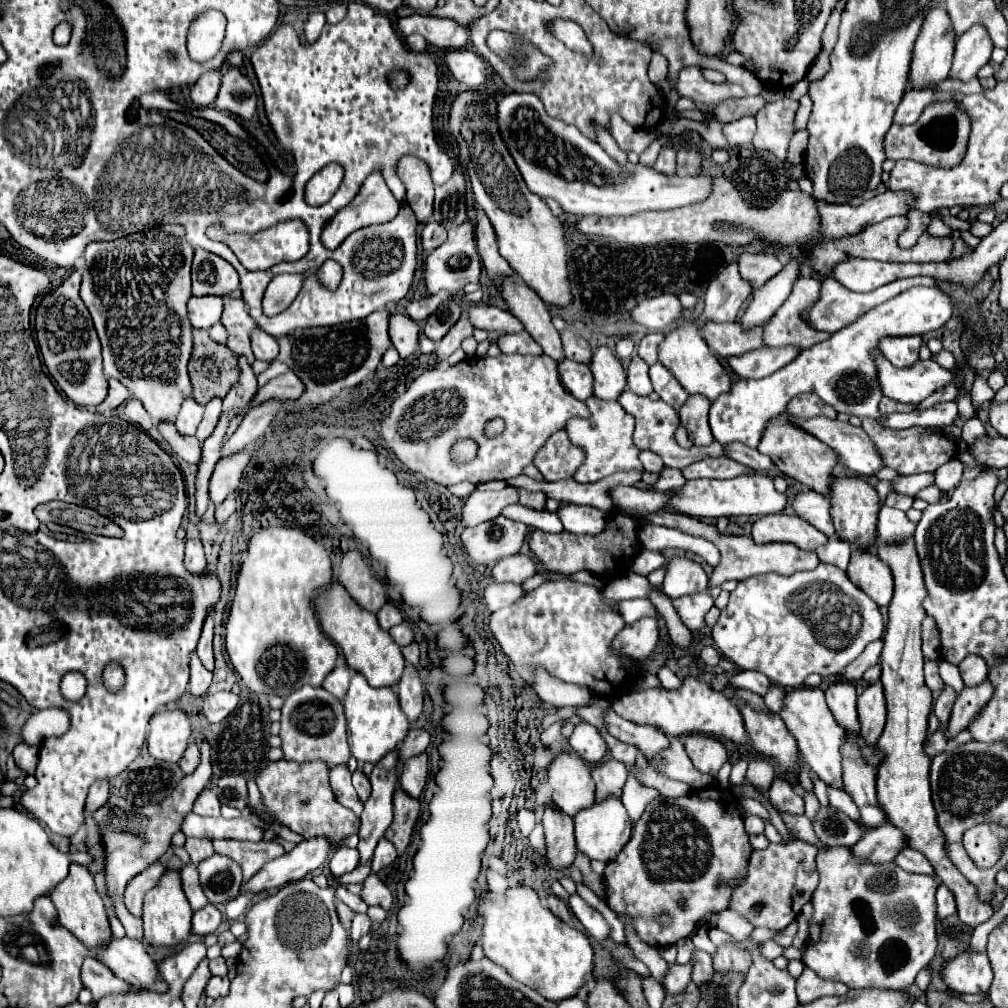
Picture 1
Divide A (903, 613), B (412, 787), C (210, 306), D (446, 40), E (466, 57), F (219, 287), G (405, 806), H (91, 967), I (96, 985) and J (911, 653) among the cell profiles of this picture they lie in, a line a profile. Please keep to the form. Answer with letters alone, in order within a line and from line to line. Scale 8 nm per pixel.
A J
B
C
D
E
F
G
H I

